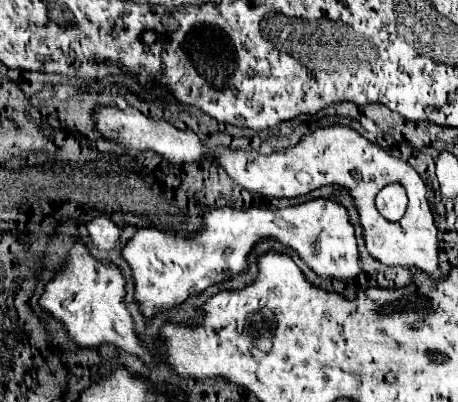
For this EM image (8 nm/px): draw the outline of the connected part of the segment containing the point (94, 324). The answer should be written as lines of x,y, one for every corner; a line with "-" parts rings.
76,242
70,250
66,268
62,272
58,272
50,284
46,284
46,290
40,298
40,306
46,308
56,320
60,320
68,328
70,338
78,346
98,346
104,342
104,344
112,344
116,348
122,348
126,352
132,352
132,354
140,356
144,362
150,362
152,354
146,350
144,342
136,336
134,326
132,326
132,318
130,318
122,298
124,298
124,278
122,278
120,270
114,264
102,264
102,262
94,260
92,254
88,252
88,248
82,242

